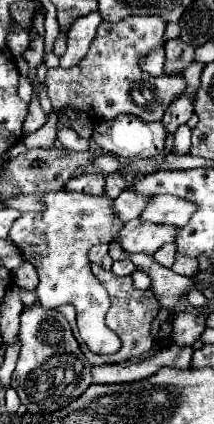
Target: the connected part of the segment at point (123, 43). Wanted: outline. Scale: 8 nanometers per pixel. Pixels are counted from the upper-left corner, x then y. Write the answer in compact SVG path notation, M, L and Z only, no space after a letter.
M128 17L118 25L100 25L90 51L72 69L48 69L46 85L48 97L54 111L60 113L64 107L72 107L90 113L98 121L110 121L120 113L130 113L142 121L160 121L168 105L182 95L186 81L182 73L152 77L138 67L138 59L152 47L164 45L166 23L160 17Z

